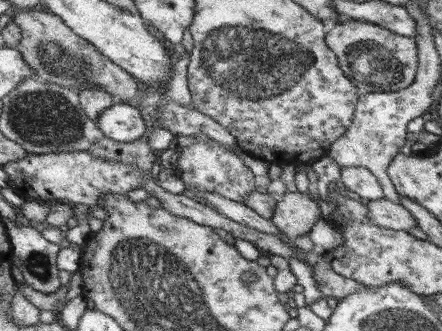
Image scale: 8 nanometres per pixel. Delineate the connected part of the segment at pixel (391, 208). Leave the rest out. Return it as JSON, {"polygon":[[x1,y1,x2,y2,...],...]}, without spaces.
{"polygon":[[386,197,380,200,371,200,368,206,368,216,375,222,375,225,396,231,420,228,413,212]]}

